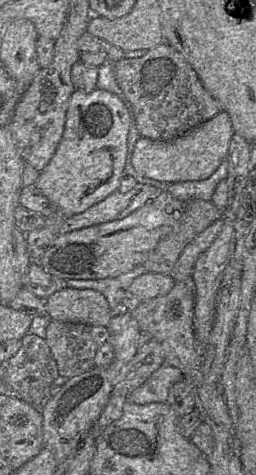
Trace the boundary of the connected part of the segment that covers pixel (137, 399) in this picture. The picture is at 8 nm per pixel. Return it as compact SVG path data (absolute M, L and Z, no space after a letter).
M164 364L127 398L128 401L144 405L167 401L171 387L184 379L180 369Z

